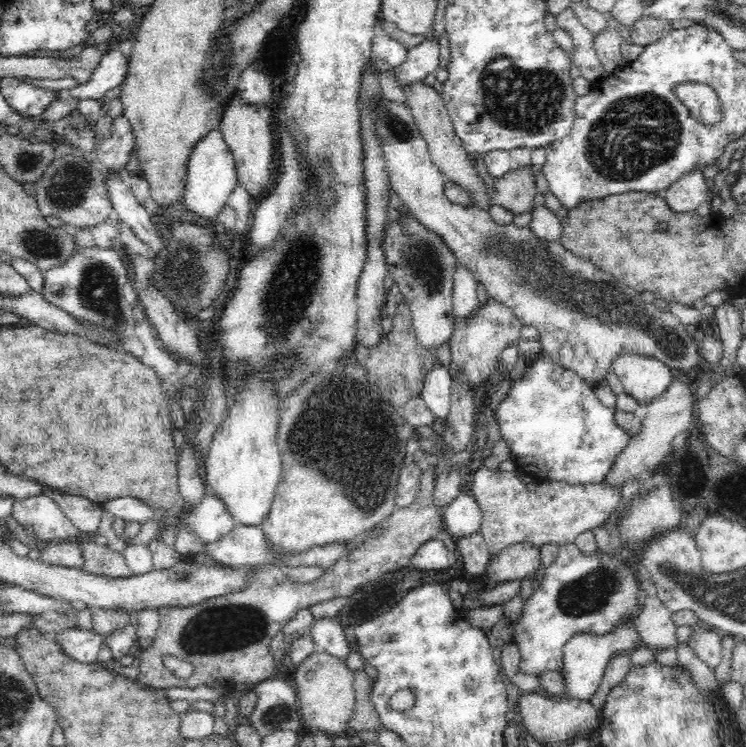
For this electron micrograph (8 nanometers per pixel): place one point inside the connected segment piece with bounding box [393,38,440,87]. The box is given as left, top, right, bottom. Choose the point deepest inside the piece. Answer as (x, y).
(424, 58)

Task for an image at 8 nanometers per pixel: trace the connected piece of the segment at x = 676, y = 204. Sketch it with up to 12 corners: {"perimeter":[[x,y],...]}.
{"perimeter":[[702,168],[679,176],[663,192],[672,211],[710,201],[712,184]]}

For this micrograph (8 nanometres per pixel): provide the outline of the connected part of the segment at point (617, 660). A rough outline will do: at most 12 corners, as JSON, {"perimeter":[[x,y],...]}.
{"perimeter":[[631,653],[607,660],[601,683],[589,700],[599,711],[611,688],[627,675]]}

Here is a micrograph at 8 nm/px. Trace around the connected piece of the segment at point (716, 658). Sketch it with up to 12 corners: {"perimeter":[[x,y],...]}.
{"perimeter":[[698,621],[687,644],[712,671],[722,660],[722,631]]}

